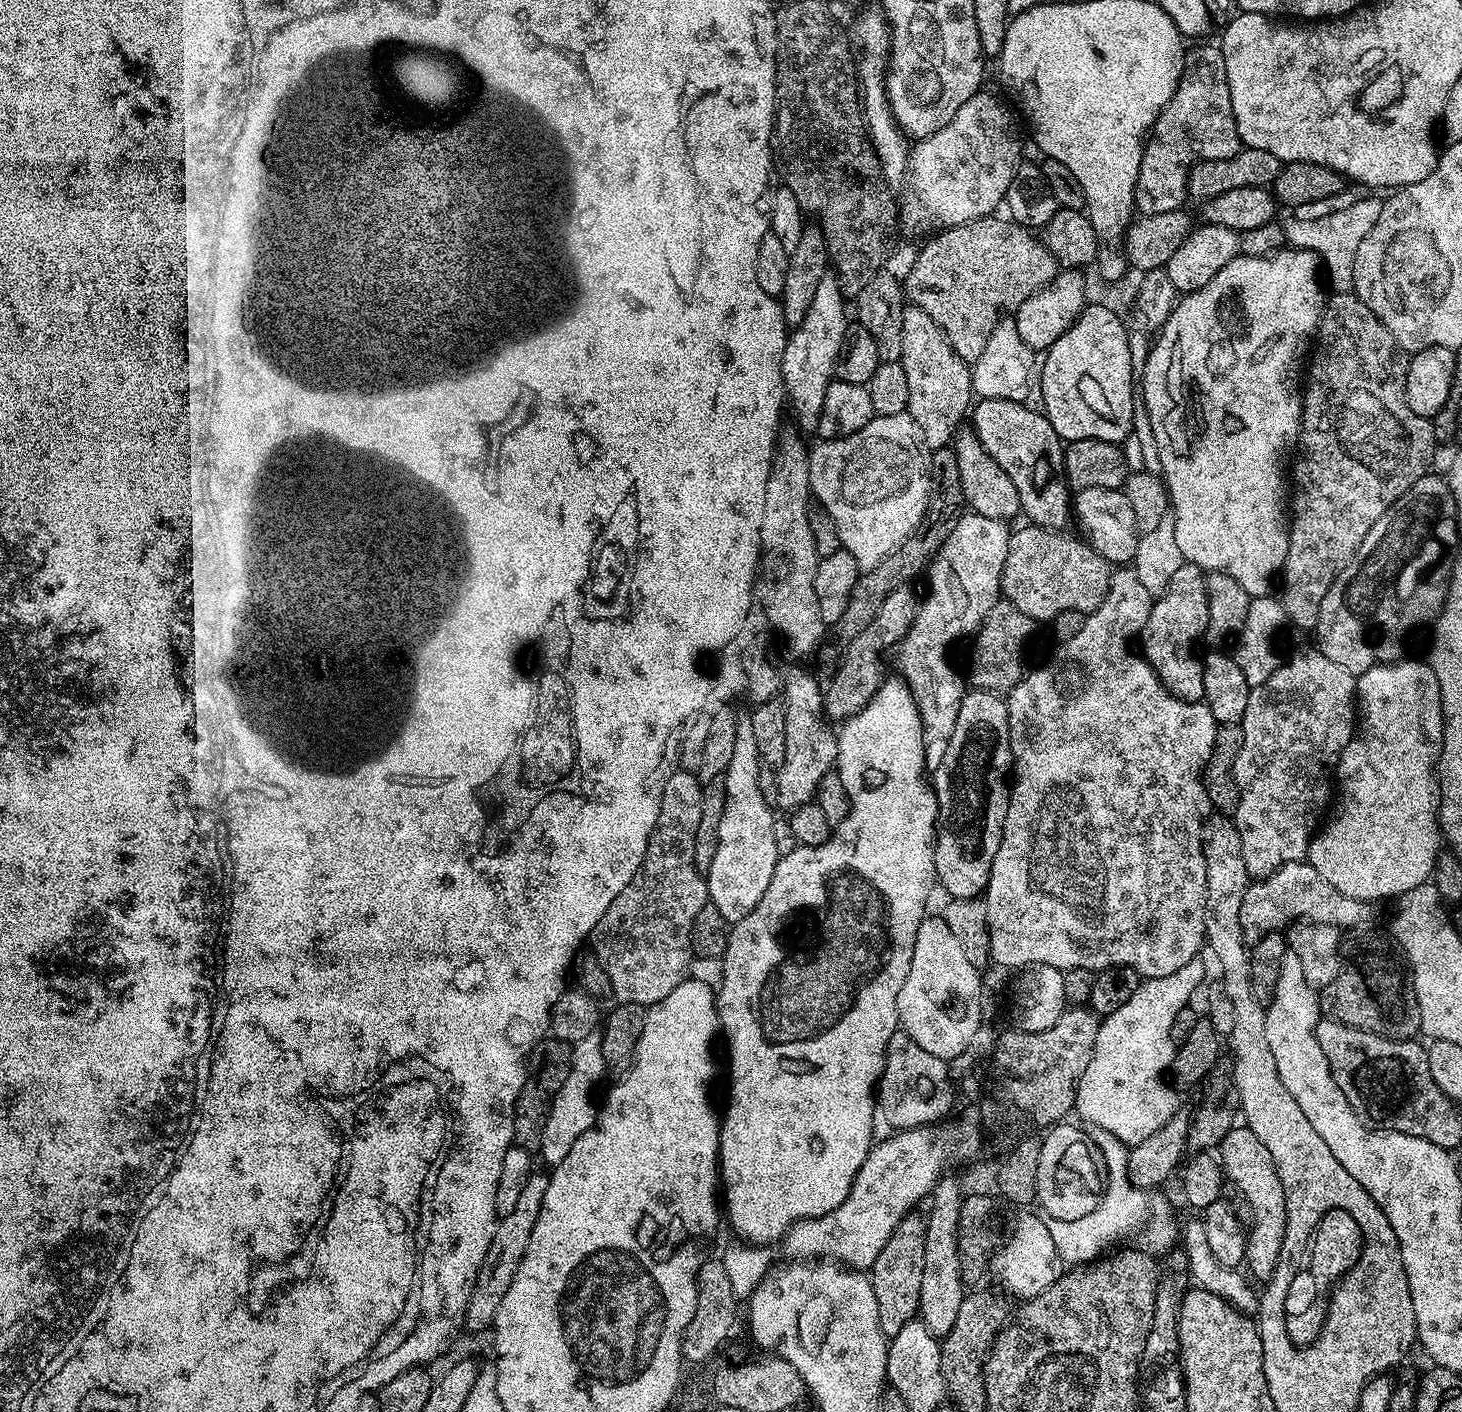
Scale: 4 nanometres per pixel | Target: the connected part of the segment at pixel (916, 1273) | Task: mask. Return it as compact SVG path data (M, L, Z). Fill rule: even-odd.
M909 1214L903 1216L886 1246L882 1246L882 1254L872 1264L870 1279L874 1297L878 1302L878 1324L882 1334L887 1338L894 1337L902 1326L917 1319L920 1311L920 1295L922 1294L922 1266L926 1266L924 1257L924 1222L923 1215Z

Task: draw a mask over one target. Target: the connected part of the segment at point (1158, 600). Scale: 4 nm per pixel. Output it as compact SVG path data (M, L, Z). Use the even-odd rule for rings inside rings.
M1186 562L1178 566L1178 570L1170 578L1170 586L1166 586L1166 590L1153 599L1150 618L1142 633L1142 655L1156 671L1160 681L1178 698L1197 702L1204 699L1204 666L1201 657L1192 653L1192 643L1208 631L1210 606L1206 598L1205 575L1204 569L1196 564Z

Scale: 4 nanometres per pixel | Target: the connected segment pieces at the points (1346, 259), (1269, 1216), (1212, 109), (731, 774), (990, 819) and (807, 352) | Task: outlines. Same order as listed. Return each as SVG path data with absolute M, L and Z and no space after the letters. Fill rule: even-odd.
M1368 194L1368 197L1357 199L1354 206L1346 206L1346 210L1334 210L1334 214L1326 214L1326 218L1310 218L1303 220L1298 214L1292 214L1289 220L1283 221L1284 239L1293 248L1310 250L1320 259L1326 284L1332 292L1350 292L1354 282L1354 256L1358 254L1358 246L1362 238L1370 234L1374 222L1378 222L1378 214L1382 214L1384 200L1379 195Z
M1233 1126L1218 1145L1218 1159L1224 1167L1227 1183L1231 1187L1233 1184L1244 1195L1252 1211L1252 1228L1250 1224L1244 1245L1247 1275L1253 1281L1267 1282L1274 1274L1274 1266L1278 1266L1278 1254L1282 1250L1282 1238L1286 1232L1286 1198L1274 1158L1270 1158L1270 1150L1258 1142L1258 1134L1251 1132L1247 1126Z
M1200 42L1197 48L1189 47L1184 54L1184 69L1180 75L1178 86L1174 90L1174 98L1170 98L1170 102L1158 114L1158 118L1154 122L1152 131L1148 133L1144 142L1144 153L1142 154L1142 166L1138 166L1138 182L1134 190L1134 198L1136 199L1135 211L1141 216L1149 216L1150 214L1166 214L1174 212L1185 207L1184 200L1189 199L1188 195L1188 175L1195 164L1201 164L1203 160L1229 160L1234 158L1234 154L1238 154L1242 147L1240 143L1240 135L1238 134L1238 122L1234 118L1234 106L1230 102L1230 82L1226 78L1226 58L1223 52L1215 43L1204 44L1208 42Z
M737 715L734 754L722 777L726 810L722 810L722 822L718 825L718 850L714 850L714 858L706 869L708 899L718 906L722 918L729 922L746 918L746 914L758 906L762 894L766 894L766 886L770 886L770 878L774 878L776 864L782 855L782 848L776 845L776 832L772 829L773 805L760 789L759 769L752 717Z
M965 691L958 706L958 722L954 722L954 734L950 734L950 746L946 746L946 758L942 758L940 765L934 769L934 791L938 805L934 866L939 887L944 887L953 900L975 900L988 887L990 866L1002 842L1002 826L1008 809L1010 773L1013 768L1007 703L994 692Z
M829 274L818 282L818 291L806 318L789 331L788 341L782 354L782 378L790 412L809 434L815 433L822 414L822 398L826 398L826 386L830 386L836 374L838 354L842 348L842 338L850 323L850 312L844 309L846 293L840 287L835 275Z

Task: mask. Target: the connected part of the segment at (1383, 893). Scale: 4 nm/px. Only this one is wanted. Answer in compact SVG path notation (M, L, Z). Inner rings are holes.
M1404 659L1375 664L1370 670L1359 673L1356 682L1356 730L1346 750L1342 750L1336 766L1334 776L1338 781L1338 791L1330 815L1313 836L1306 857L1306 863L1314 866L1314 870L1318 870L1318 874L1322 874L1334 890L1342 890L1346 898L1365 902L1384 900L1390 896L1399 898L1429 883L1436 856L1442 850L1437 776L1444 726L1440 683L1434 670L1423 659Z

